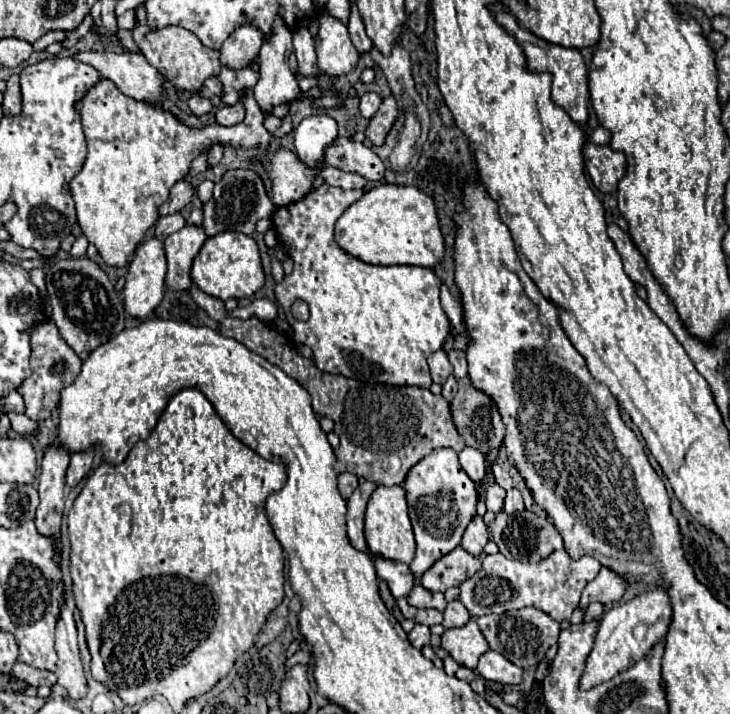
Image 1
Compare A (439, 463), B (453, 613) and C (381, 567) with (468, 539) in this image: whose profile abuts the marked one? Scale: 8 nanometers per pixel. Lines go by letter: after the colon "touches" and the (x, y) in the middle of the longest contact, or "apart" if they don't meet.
A: touches (465, 528)
B: apart
C: apart

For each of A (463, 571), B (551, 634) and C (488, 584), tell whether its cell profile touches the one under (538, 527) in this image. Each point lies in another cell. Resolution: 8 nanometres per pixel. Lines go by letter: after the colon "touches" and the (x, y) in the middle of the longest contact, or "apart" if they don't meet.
A: apart
B: apart
C: touches (529, 561)

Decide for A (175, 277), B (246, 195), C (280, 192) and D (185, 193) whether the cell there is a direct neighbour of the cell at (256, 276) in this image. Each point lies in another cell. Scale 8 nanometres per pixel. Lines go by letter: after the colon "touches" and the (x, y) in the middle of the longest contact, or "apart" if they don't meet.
A: touches (194, 259)
B: touches (230, 230)
C: apart
D: apart

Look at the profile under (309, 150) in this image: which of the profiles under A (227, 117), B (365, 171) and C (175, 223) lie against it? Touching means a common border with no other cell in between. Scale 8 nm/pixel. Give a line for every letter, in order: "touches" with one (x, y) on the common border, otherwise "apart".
A: apart
B: touches (325, 146)
C: apart

